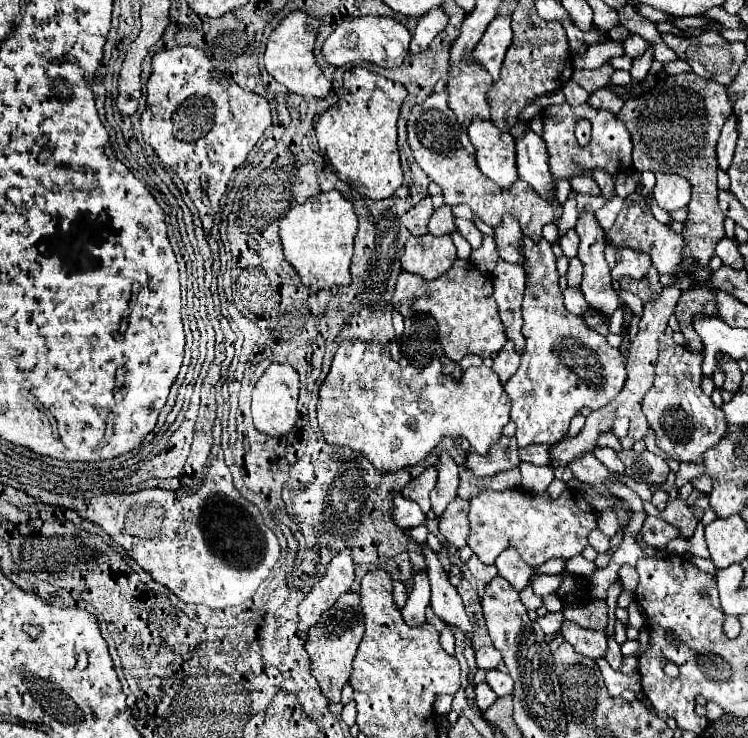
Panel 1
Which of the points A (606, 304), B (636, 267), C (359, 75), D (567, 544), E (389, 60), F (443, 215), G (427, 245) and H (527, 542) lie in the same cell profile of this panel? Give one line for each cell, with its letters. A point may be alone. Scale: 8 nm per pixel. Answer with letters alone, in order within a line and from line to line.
A
B
C
D H
E
F
G

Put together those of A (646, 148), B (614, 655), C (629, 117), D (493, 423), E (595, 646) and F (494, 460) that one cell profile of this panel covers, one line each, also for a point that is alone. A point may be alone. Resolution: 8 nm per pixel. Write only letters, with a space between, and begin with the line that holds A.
A C
B
D
E
F

